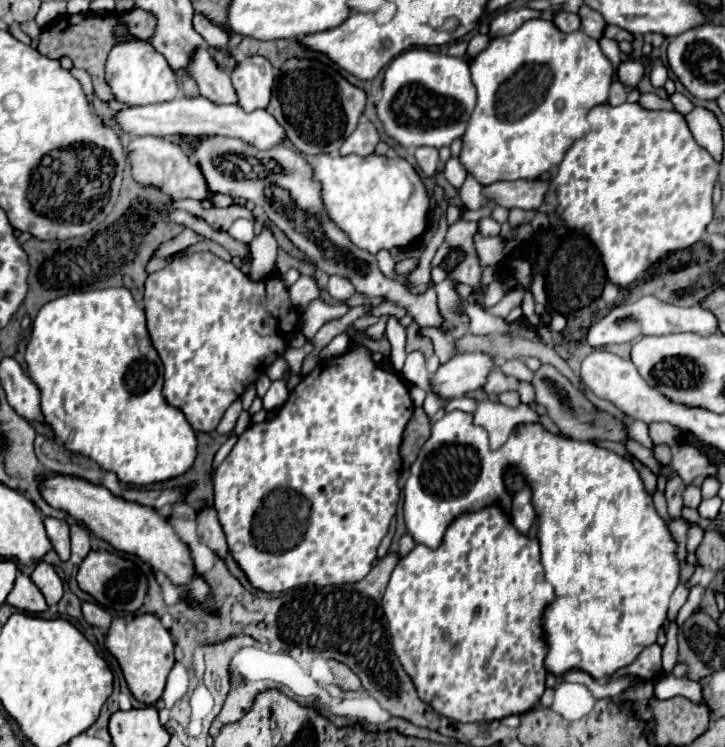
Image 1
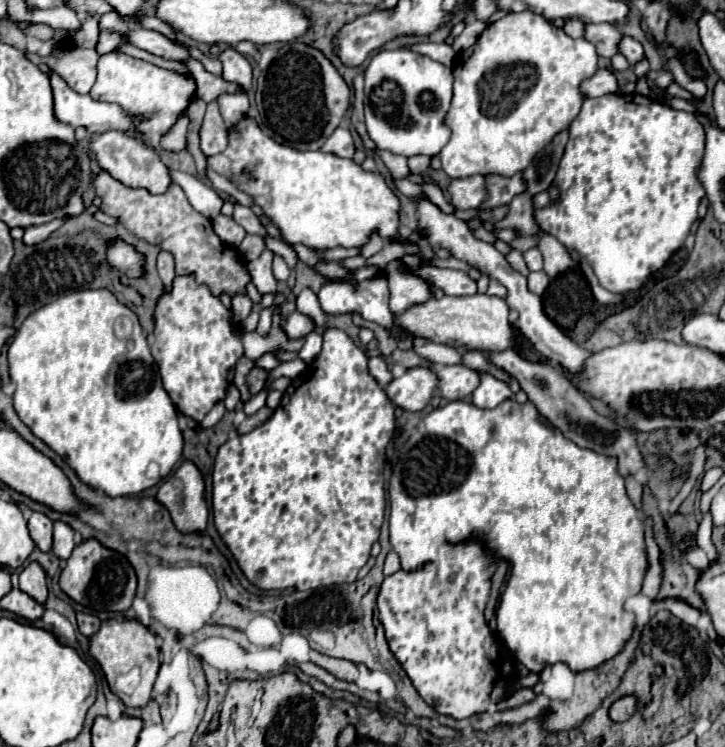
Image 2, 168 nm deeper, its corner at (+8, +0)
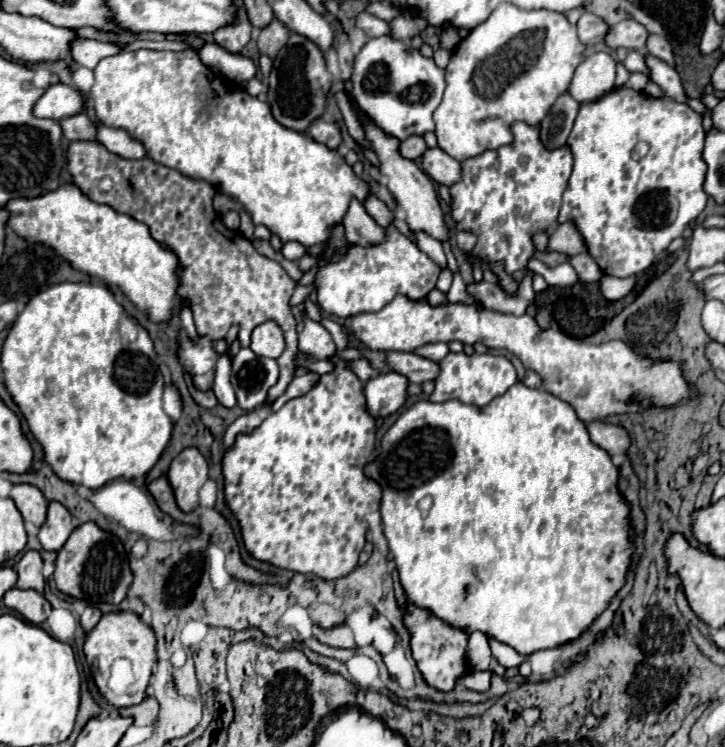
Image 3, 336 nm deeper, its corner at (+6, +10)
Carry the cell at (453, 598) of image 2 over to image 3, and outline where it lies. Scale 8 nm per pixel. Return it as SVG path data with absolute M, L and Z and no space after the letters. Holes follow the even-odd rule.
M410 598L400 606L402 610L402 622L410 634L410 650L412 656L418 664L418 670L422 672L424 680L428 686L440 690L440 692L452 692L458 688L460 678L470 674L470 662L466 656L466 646L468 646L468 632L462 628L454 628L434 616L428 608L416 606Z

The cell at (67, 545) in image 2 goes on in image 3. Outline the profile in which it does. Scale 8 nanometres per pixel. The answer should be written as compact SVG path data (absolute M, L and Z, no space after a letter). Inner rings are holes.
M50 502L48 504L48 516L46 522L40 528L40 544L44 550L60 550L66 540L70 538L74 530L72 516L70 512L60 504L60 502Z

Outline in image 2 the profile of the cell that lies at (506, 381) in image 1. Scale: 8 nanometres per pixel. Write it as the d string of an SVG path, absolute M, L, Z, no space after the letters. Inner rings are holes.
M432 366L438 378L438 392L446 400L462 400L478 386L478 372L466 366Z

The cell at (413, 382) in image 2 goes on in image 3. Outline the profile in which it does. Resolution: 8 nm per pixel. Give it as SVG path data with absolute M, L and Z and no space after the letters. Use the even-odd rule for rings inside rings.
M386 372L370 378L364 388L368 412L376 418L394 414L408 398L408 378L400 372Z

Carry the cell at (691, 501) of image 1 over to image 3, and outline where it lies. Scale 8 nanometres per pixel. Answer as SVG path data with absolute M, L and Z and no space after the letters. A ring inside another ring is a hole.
M592 420L586 424L590 438L596 446L600 446L602 450L606 450L610 456L618 456L618 454L626 454L632 440L628 436L628 432L622 426L616 424L606 424L604 420Z

